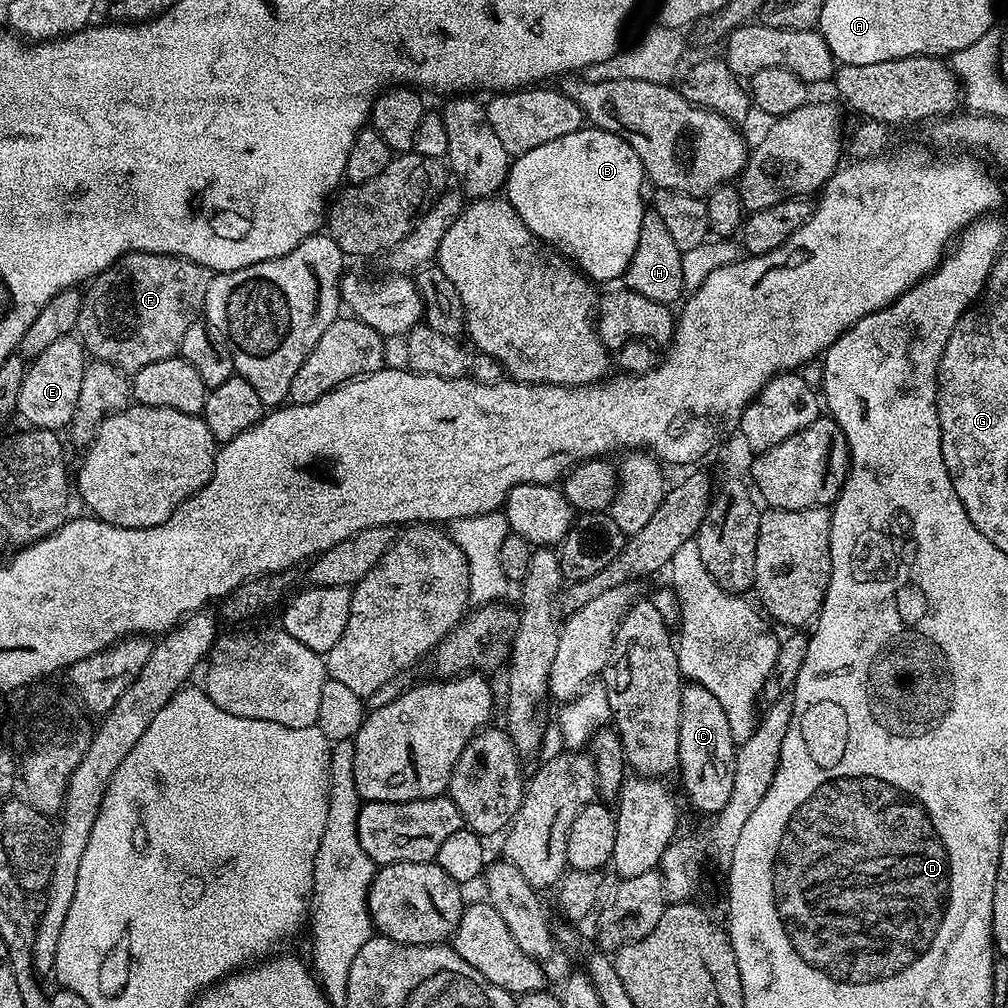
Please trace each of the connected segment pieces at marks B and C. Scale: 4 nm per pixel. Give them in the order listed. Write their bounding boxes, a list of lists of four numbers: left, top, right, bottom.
[[506,126,646,280],[678,682,737,814]]

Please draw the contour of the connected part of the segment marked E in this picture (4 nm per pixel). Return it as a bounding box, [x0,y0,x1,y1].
[16,334,86,429]

